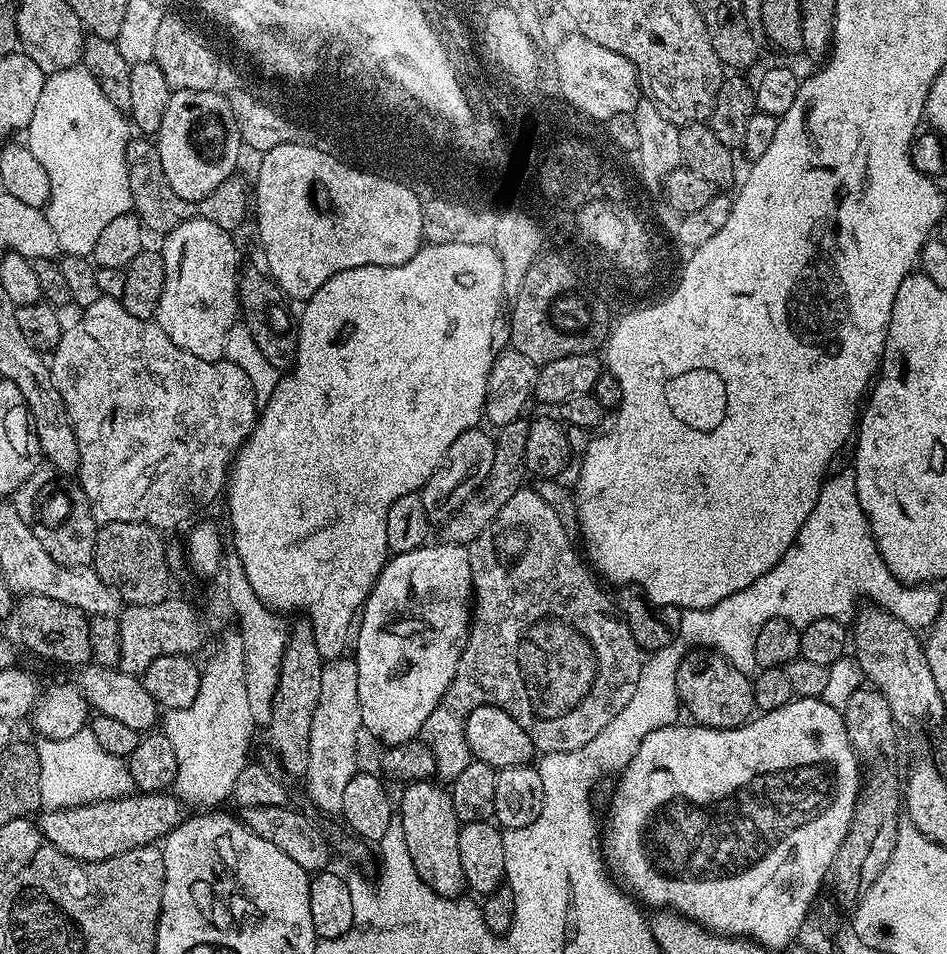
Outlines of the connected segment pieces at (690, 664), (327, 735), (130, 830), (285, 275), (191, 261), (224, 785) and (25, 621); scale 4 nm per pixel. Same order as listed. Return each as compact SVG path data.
M692 650L676 665L676 694L679 703L703 728L739 728L753 719L756 703L752 680L736 662L719 652Z
M341 658L327 661L322 670L322 690L318 690L318 706L310 722L310 754L308 755L308 792L314 803L324 812L339 814L342 793L350 778L358 771L356 747L362 737L362 710L358 702L358 670L355 659Z
M141 792L120 796L116 800L99 800L73 808L54 808L39 813L40 833L58 850L75 860L105 860L126 850L163 841L186 819L186 808L175 795Z
M283 144L274 146L274 150L263 153L259 157L260 169L256 172L256 184L254 180L254 220L256 216L256 232L260 235L260 244L264 247L264 260L266 271L275 280L284 293L285 297L303 302L313 296L323 284L334 274L342 270L350 270L358 266L402 266L402 262L410 262L416 253L417 236L422 230L422 200L416 197L416 192L412 188L407 188L404 184L399 184L398 179L391 178L386 174L379 174L375 180L371 179L371 172L365 172L359 167L352 167L339 161L338 155L331 156L324 153L319 148L310 144Z
M195 216L193 220L174 226L174 230L163 237L164 248L159 249L166 266L166 282L162 286L162 298L154 319L157 326L166 330L166 338L170 338L174 346L186 350L186 354L194 354L194 358L199 360L221 359L226 346L226 334L230 334L230 326L238 322L238 268L236 272L236 244L232 239L233 233L218 226L218 222Z
M235 627L228 628L220 636L220 649L213 654L208 660L208 665L203 665L200 673L200 685L198 686L198 698L194 698L194 702L190 702L190 706L186 706L177 712L168 712L165 715L165 720L162 720L162 731L164 735L170 738L170 742L174 746L174 754L178 754L178 774L176 775L176 783L174 792L177 797L185 805L197 804L197 809L212 810L220 804L224 799L231 797L235 790L235 783L238 779L238 774L241 774L244 766L249 763L248 747L252 744L252 728L257 727L256 719L250 714L250 698L246 698L246 666L244 665L244 651L242 650L242 634Z
M25 596L15 605L14 620L20 623L20 636L25 646L36 655L45 656L56 664L84 666L92 660L89 617L82 610L54 598Z

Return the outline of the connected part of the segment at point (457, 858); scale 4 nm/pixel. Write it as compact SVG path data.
M431 779L409 783L403 789L405 792L401 794L400 800L398 796L398 819L406 850L410 850L410 862L414 862L414 870L418 870L418 878L422 878L422 882L426 882L426 886L430 886L430 890L439 896L456 898L466 888L462 854L458 854L458 834L462 825L454 814L451 791L434 783Z

